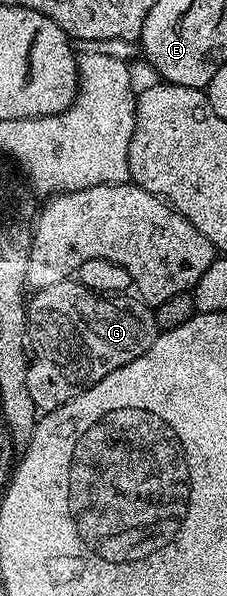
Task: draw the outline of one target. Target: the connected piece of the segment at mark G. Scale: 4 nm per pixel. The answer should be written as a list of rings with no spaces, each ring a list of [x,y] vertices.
[[[72,278],[47,285],[27,303],[27,389],[31,389],[31,401],[35,401],[41,413],[59,409],[59,405],[71,401],[80,391],[103,381],[107,373],[115,373],[115,369],[123,369],[123,365],[135,361],[135,357],[143,357],[159,334],[153,308],[139,297],[132,294],[100,295],[77,282],[76,278]]]

